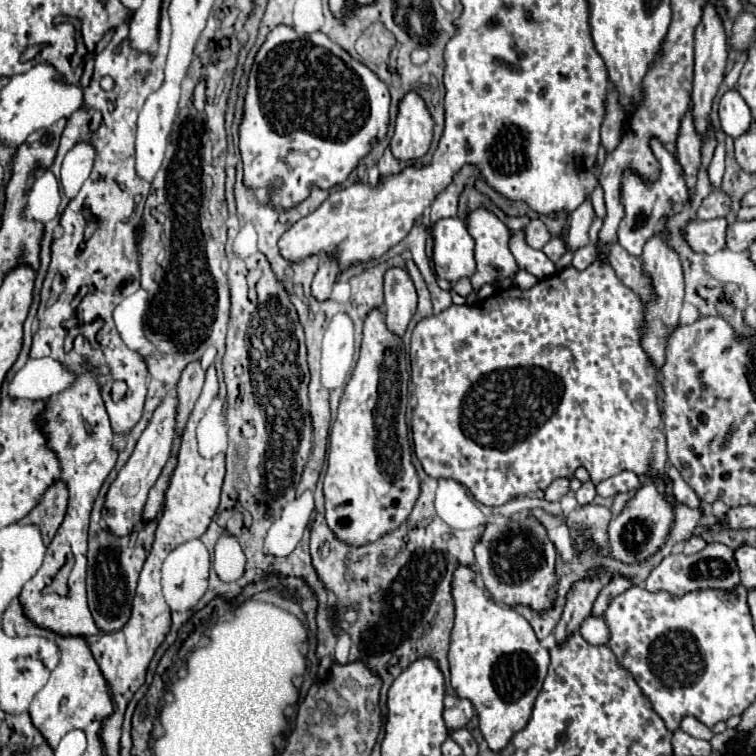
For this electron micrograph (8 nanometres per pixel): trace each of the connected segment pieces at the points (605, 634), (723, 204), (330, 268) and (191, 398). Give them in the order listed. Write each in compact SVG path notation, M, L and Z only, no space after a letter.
M589 614L585 618L585 622L579 628L579 632L591 644L607 644L607 640L609 640L609 628L607 628L605 620L603 618L595 618L593 614Z
M715 190L703 200L701 208L697 210L697 216L701 220L713 220L713 218L727 216L729 212L731 212L731 196L721 190Z
M323 258L323 262L319 264L319 270L315 274L315 280L311 284L313 296L317 300L327 300L329 298L339 270L341 270L341 266L339 266L339 262L335 262L335 258Z
M201 360L189 362L181 374L181 380L177 384L177 398L179 398L179 410L177 410L177 434L181 436L185 422L201 394L205 380L205 370L201 366Z

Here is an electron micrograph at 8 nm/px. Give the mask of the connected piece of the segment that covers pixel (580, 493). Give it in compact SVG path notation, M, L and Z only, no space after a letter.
M593 482L581 484L581 488L575 492L575 496L577 496L577 502L579 502L579 504L589 504L589 502L593 502L593 498L595 498L595 484L593 484Z

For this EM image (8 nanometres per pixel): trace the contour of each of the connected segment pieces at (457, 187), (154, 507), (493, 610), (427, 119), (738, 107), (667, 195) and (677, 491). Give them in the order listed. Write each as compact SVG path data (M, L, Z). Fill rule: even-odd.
M465 166L453 180L451 186L447 186L439 196L437 200L433 202L431 206L431 222L437 222L441 218L451 218L451 216L457 216L457 196L465 184L465 180L469 176L473 176L475 168L473 166Z
M175 440L173 450L171 450L171 458L169 458L167 466L163 468L161 478L155 482L155 486L153 486L151 492L149 492L149 498L147 498L147 504L145 504L145 510L143 510L143 518L145 518L145 520L157 518L157 514L159 514L159 510L161 510L163 496L165 496L165 490L167 490L167 484L169 484L169 478L171 478L171 472L173 472L173 468L175 468L177 448L179 448L179 440Z
M469 568L455 570L455 628L449 650L451 684L459 698L473 702L479 714L479 730L489 750L503 750L529 720L547 674L549 652L539 644L531 624L511 606L491 602L483 586L473 582L475 578L477 574Z
M409 90L399 106L395 118L395 134L391 138L391 150L399 160L421 158L433 138L433 118L417 90Z
M731 90L727 92L719 102L719 122L725 136L739 138L739 134L747 134L751 128L753 116L749 112L749 106L743 102L743 98Z
M651 140L651 148L653 148L655 158L661 162L659 180L655 184L647 186L637 174L633 174L629 170L623 174L623 180L621 180L621 186L623 186L621 188L621 202L625 206L625 216L621 220L621 226L619 226L617 234L619 234L619 246L623 246L631 256L641 256L645 240L655 234L655 228L659 226L659 220L665 218L673 210L673 204L689 200L689 192L685 188L681 166L675 160L675 156L669 154L657 140Z
M671 466L671 468L667 470L667 476L669 476L671 482L673 482L673 494L675 494L677 502L681 502L681 504L685 504L685 506L691 506L691 508L699 508L701 500L697 498L697 494L693 492L693 488L681 478L681 474L679 474L679 470L675 470L675 466Z

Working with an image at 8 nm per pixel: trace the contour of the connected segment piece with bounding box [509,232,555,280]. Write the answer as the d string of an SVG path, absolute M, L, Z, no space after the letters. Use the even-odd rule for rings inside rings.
M523 232L511 234L509 248L511 248L511 252L513 252L515 260L517 260L517 266L521 270L527 270L529 274L535 274L539 280L549 278L551 274L555 274L553 262L541 250L533 250L531 246L525 244Z

